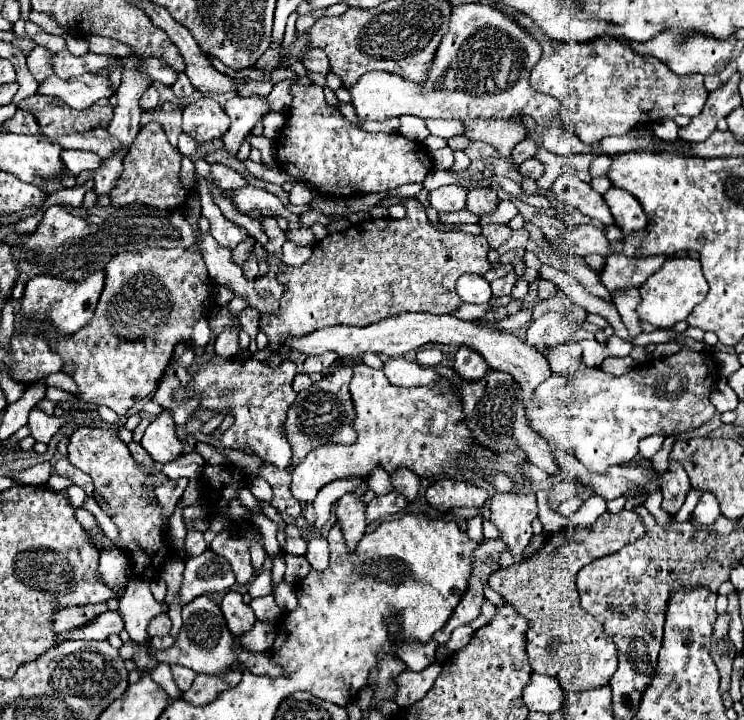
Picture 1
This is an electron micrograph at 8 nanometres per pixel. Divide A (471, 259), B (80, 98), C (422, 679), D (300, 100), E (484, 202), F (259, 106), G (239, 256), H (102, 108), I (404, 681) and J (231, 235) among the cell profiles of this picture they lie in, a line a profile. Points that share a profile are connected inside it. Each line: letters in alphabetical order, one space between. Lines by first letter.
A
B
C I
D
E
F
G
H
J

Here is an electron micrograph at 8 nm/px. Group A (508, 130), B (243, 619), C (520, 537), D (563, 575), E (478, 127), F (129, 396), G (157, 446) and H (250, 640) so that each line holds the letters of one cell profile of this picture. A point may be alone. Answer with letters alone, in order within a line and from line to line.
A E
B
C
D
F
G
H

